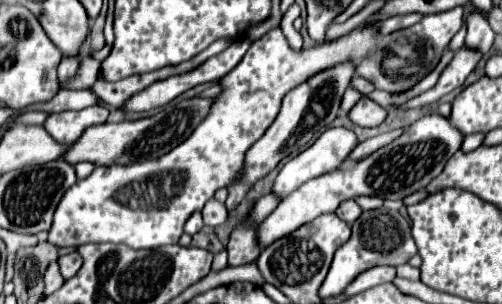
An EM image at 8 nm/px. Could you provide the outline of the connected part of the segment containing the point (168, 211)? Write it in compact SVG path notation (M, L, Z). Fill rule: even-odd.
M366 24L334 42L318 44L310 50L296 52L288 46L288 40L280 28L270 30L260 40L254 40L250 50L242 58L242 62L220 80L220 84L224 86L224 92L215 97L208 118L194 130L194 134L188 140L184 140L172 152L168 152L156 160L136 162L136 164L126 164L126 166L122 166L122 164L96 166L88 178L78 180L64 194L62 202L56 208L54 224L48 234L48 242L56 244L60 248L80 246L80 244L88 244L88 242L116 242L116 244L126 244L130 248L158 248L164 244L176 244L180 240L180 236L184 234L184 222L194 214L194 210L202 210L204 204L216 194L216 190L226 188L240 178L244 154L270 128L270 124L274 122L274 118L280 110L282 98L294 86L302 84L312 74L316 74L324 68L330 68L332 64L340 64L344 60L352 60L352 62L364 60L364 56L368 56L376 48L378 38L380 38L378 26Z

